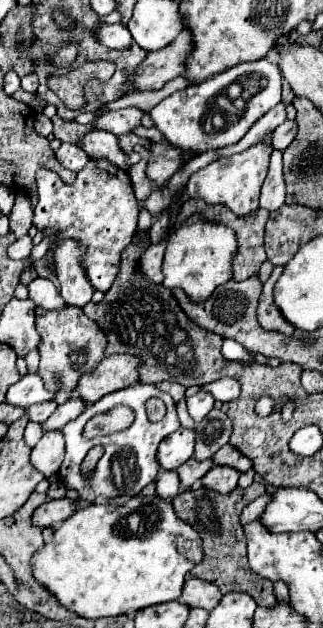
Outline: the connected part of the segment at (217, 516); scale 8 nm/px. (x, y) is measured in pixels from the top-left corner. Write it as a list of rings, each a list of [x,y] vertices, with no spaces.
[[[252,483],[246,489],[236,487],[234,491],[230,491],[226,495],[200,487],[194,491],[184,491],[182,495],[174,497],[172,507],[174,507],[174,513],[182,521],[190,523],[202,537],[204,559],[202,559],[202,563],[198,563],[198,567],[194,567],[194,571],[190,571],[192,577],[198,577],[202,581],[212,581],[222,591],[222,595],[240,591],[240,593],[248,593],[256,601],[258,607],[274,607],[276,597],[272,591],[272,583],[268,579],[252,573],[248,567],[246,537],[244,537],[242,525],[238,521],[242,509],[264,493],[266,493],[266,485],[262,485],[262,483]]]

